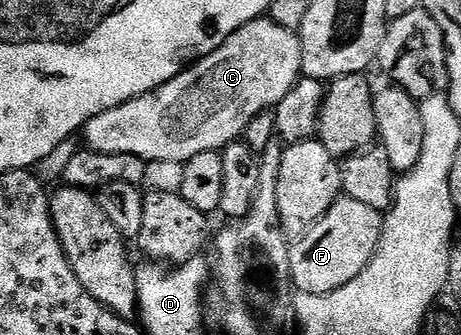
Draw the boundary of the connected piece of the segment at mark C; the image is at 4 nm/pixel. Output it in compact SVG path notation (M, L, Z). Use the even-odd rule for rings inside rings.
M269 18L254 20L253 22L249 22L245 26L238 28L224 44L217 46L217 50L213 50L213 54L203 56L199 60L196 60L194 64L184 68L178 76L174 76L169 82L165 82L162 86L155 89L154 92L146 92L144 96L133 98L129 102L125 102L113 110L105 110L105 114L97 114L97 118L90 120L86 126L86 147L93 152L139 156L142 160L148 162L152 160L178 160L180 162L186 162L202 152L219 152L226 148L228 144L236 143L236 141L242 137L245 129L249 126L249 122L253 122L253 118L257 118L257 114L274 109L275 105L281 102L281 98L285 98L285 94L289 94L289 90L293 90L293 86L301 78L302 71L303 51L299 45L298 35L289 30L285 30L283 26L277 26Z

